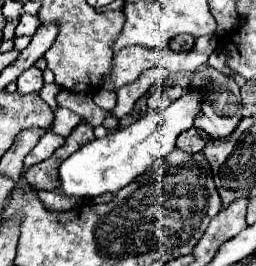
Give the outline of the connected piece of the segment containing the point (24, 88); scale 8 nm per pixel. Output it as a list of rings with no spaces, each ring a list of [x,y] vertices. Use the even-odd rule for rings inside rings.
[[[36,66],[28,68],[26,72],[20,74],[18,78],[18,92],[20,94],[30,94],[30,92],[40,92],[42,86],[44,86],[44,80],[42,80],[42,70],[38,70]]]

